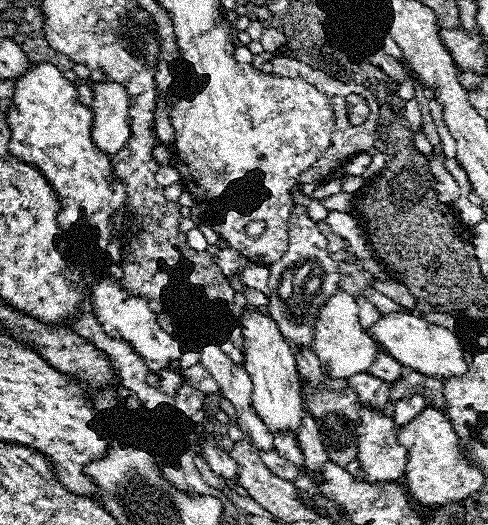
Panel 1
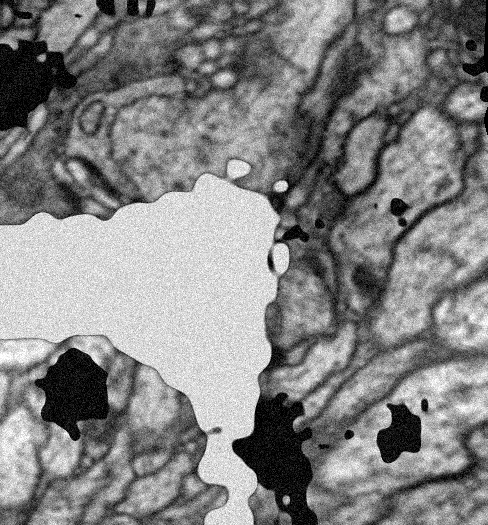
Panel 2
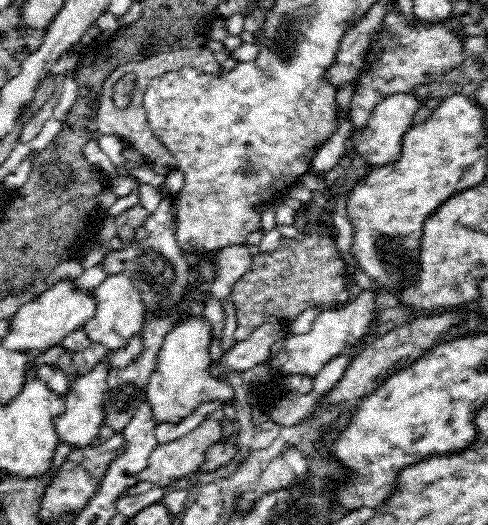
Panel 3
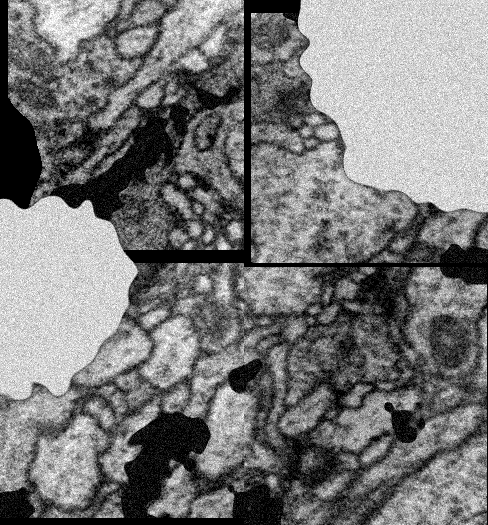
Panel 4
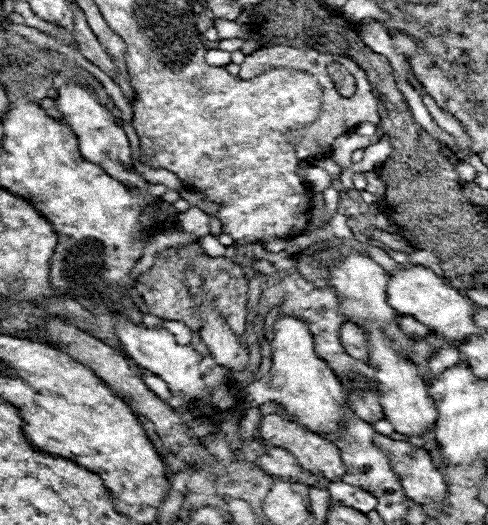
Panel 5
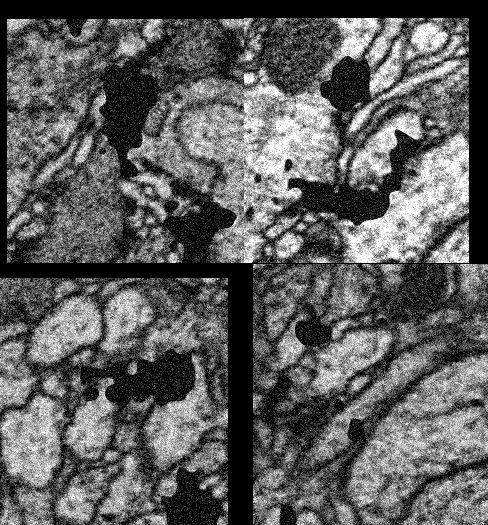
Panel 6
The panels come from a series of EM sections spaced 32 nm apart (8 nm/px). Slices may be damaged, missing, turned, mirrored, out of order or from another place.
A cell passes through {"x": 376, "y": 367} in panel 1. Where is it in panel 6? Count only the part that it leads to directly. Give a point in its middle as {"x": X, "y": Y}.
{"x": 81, "y": 358}

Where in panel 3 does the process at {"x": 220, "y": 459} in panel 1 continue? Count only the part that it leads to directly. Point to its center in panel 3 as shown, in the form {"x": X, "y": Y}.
{"x": 221, "y": 455}

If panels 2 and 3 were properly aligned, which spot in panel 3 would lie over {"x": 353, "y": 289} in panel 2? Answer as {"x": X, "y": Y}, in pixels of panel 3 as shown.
{"x": 375, "y": 256}

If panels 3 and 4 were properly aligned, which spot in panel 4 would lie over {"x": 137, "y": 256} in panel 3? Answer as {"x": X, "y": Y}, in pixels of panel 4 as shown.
{"x": 195, "y": 303}

